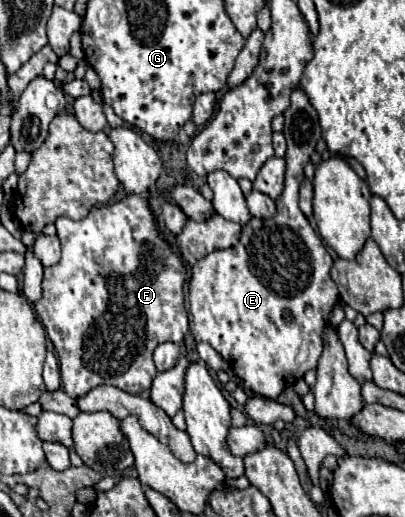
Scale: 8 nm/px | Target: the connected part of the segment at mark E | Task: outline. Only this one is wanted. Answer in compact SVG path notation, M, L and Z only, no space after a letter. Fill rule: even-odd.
M302 88L292 92L288 112L284 112L284 136L288 142L284 190L276 198L276 216L258 220L252 218L244 228L236 246L216 250L192 266L188 300L192 318L192 336L196 342L208 342L236 372L248 390L258 396L276 400L280 392L292 386L308 370L316 368L322 356L322 330L328 324L330 310L338 302L338 288L330 278L332 256L326 252L322 238L312 230L306 216L298 208L298 186L304 178L304 164L316 148L320 138L320 124L316 110L308 102Z

